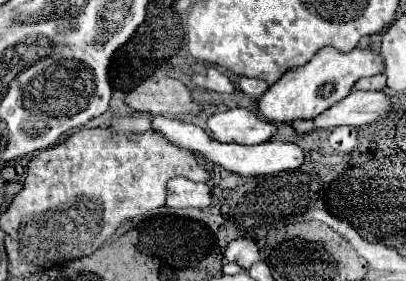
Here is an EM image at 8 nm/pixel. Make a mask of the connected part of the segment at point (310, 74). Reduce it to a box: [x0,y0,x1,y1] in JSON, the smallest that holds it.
[256,49,382,123]

